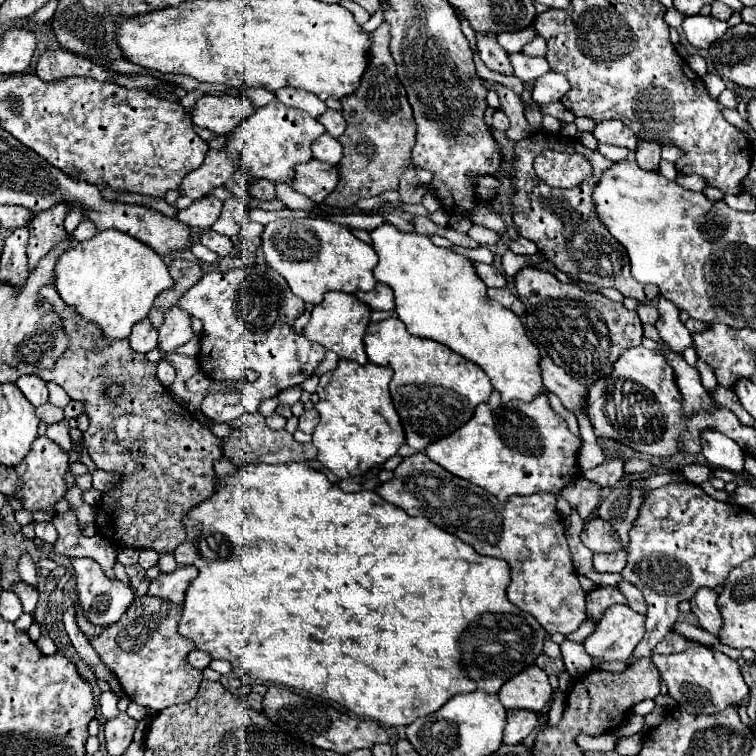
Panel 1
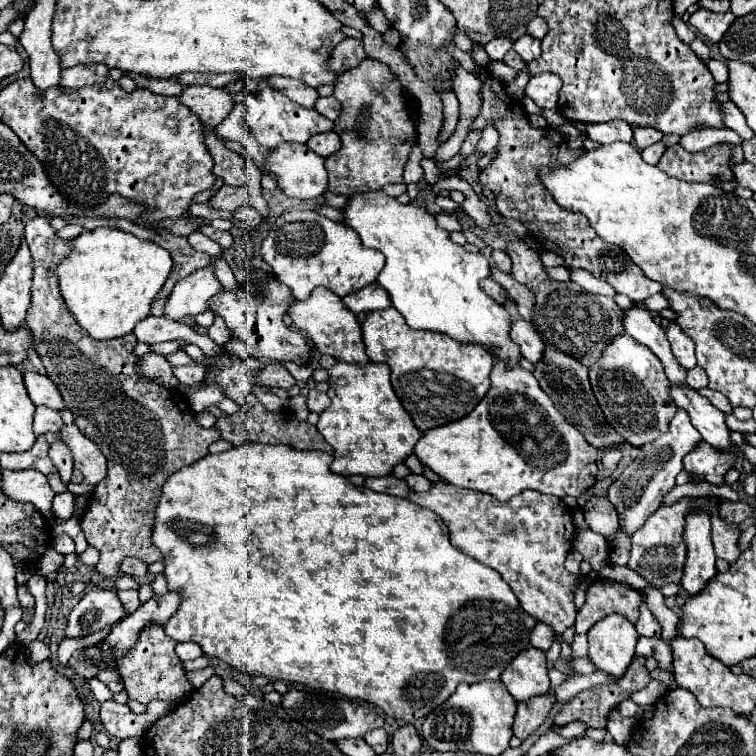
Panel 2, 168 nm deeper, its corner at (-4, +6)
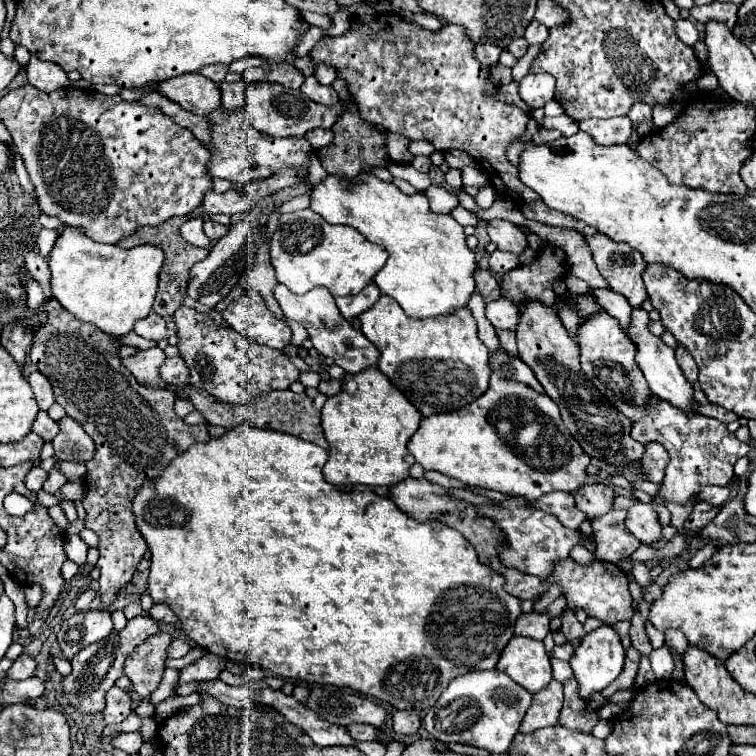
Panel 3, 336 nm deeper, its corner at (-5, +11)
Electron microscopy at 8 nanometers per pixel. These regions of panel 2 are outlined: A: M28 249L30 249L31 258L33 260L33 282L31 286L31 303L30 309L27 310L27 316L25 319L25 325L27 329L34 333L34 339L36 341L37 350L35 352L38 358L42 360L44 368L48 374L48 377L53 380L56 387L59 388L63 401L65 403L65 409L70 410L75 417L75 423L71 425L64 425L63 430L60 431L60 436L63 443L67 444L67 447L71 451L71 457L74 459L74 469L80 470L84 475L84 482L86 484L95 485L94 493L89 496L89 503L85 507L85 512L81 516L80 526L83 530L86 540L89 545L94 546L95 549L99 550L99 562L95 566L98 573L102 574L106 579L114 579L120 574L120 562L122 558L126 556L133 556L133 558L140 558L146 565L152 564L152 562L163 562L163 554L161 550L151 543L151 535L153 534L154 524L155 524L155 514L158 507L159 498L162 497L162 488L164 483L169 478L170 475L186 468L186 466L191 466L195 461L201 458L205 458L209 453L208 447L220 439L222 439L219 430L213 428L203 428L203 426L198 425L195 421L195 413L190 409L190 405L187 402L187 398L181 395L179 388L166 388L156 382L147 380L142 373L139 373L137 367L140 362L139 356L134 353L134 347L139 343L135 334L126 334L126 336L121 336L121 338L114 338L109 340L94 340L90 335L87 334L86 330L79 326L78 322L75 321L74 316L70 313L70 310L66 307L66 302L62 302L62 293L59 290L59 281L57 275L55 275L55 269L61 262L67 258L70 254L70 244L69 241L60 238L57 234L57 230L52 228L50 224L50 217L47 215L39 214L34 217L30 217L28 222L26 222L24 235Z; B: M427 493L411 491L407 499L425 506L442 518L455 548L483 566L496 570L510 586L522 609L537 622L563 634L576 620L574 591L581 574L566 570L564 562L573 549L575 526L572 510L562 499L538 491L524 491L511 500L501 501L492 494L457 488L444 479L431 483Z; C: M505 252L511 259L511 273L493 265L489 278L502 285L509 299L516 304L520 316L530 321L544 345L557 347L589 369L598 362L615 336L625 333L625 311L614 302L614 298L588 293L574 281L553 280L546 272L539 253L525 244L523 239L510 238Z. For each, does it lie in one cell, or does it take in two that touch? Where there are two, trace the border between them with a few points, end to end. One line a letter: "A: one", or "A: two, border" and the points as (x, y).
A: two, border (75, 422), (77, 428), (93, 441), (105, 455), (107, 470), (105, 476), (95, 485)
B: one
C: two, border (511, 272), (511, 275), (525, 285), (534, 296), (529, 320)

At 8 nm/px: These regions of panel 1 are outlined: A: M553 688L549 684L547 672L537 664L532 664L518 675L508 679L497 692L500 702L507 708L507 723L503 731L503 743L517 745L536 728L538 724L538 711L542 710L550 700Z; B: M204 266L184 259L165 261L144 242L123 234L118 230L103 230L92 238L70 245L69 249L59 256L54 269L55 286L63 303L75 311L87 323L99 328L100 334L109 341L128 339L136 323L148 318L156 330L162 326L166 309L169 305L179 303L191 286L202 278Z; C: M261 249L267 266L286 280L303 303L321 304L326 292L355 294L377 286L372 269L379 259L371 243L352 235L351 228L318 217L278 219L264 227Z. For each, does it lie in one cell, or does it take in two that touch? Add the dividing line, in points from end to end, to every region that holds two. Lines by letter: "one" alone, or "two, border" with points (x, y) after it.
A: two, border (507, 709), (524, 708), (532, 709), (536, 712)
B: two, border (168, 262), (166, 264), (167, 270), (173, 283), (151, 303), (147, 316)
C: one

